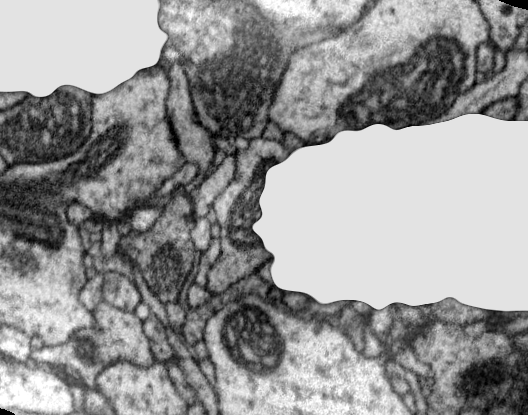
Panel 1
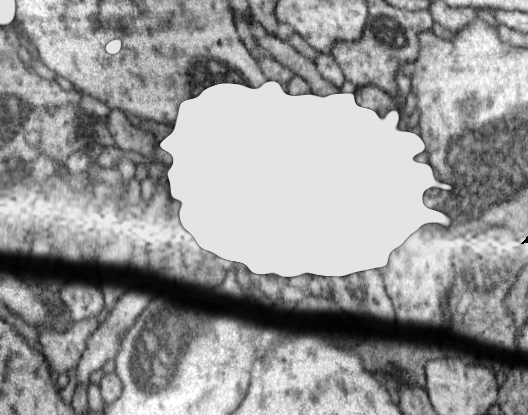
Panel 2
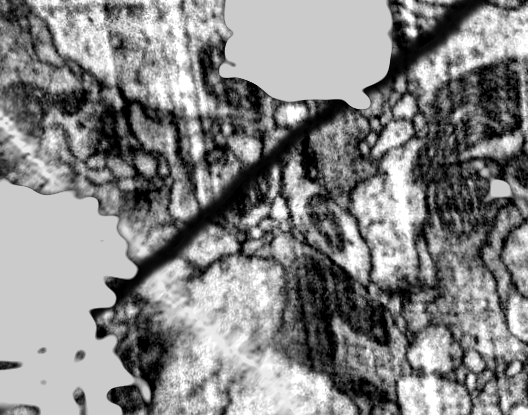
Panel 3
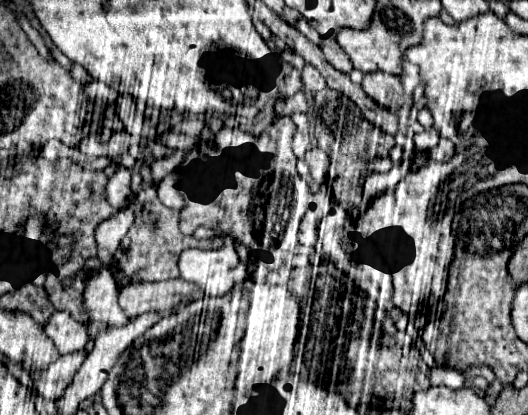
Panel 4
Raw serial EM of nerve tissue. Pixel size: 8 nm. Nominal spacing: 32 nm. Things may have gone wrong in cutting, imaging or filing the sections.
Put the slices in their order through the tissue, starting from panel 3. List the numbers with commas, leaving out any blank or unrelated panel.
3, 2, 4, 1

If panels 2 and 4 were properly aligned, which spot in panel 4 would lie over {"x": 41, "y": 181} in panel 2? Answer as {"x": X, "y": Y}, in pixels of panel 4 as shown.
{"x": 52, "y": 160}

